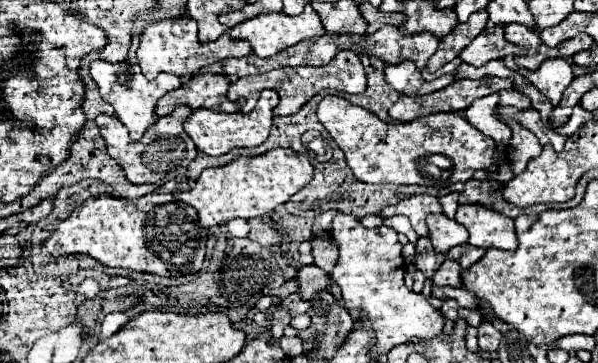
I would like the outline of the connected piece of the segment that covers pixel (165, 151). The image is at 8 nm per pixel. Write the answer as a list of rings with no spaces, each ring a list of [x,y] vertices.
[[[176,107],[170,115],[158,117],[158,121],[154,121],[154,125],[142,135],[140,141],[130,139],[126,127],[122,127],[122,123],[118,123],[116,115],[102,113],[96,117],[96,125],[106,143],[106,153],[118,161],[118,165],[124,169],[126,179],[130,183],[136,183],[136,185],[158,183],[164,173],[168,173],[170,169],[176,169],[176,167],[184,167],[196,157],[196,145],[182,129],[182,123],[186,121],[186,117],[190,113],[192,113],[190,107]]]

